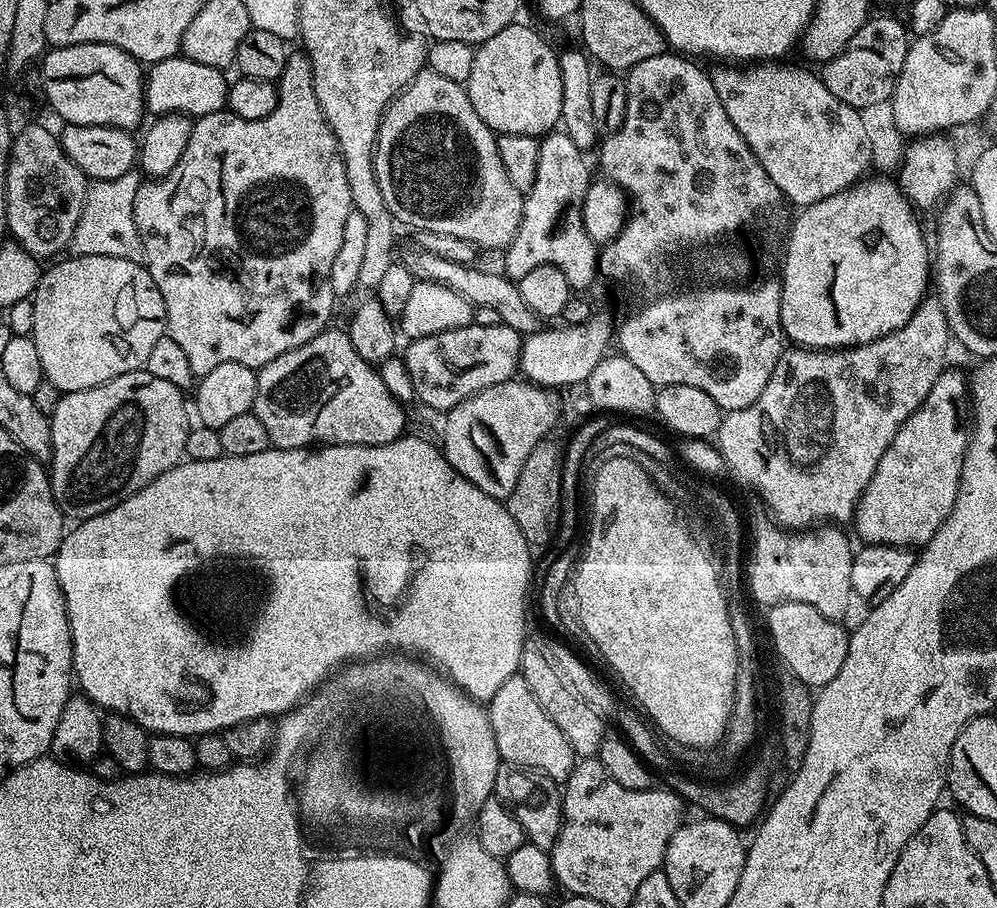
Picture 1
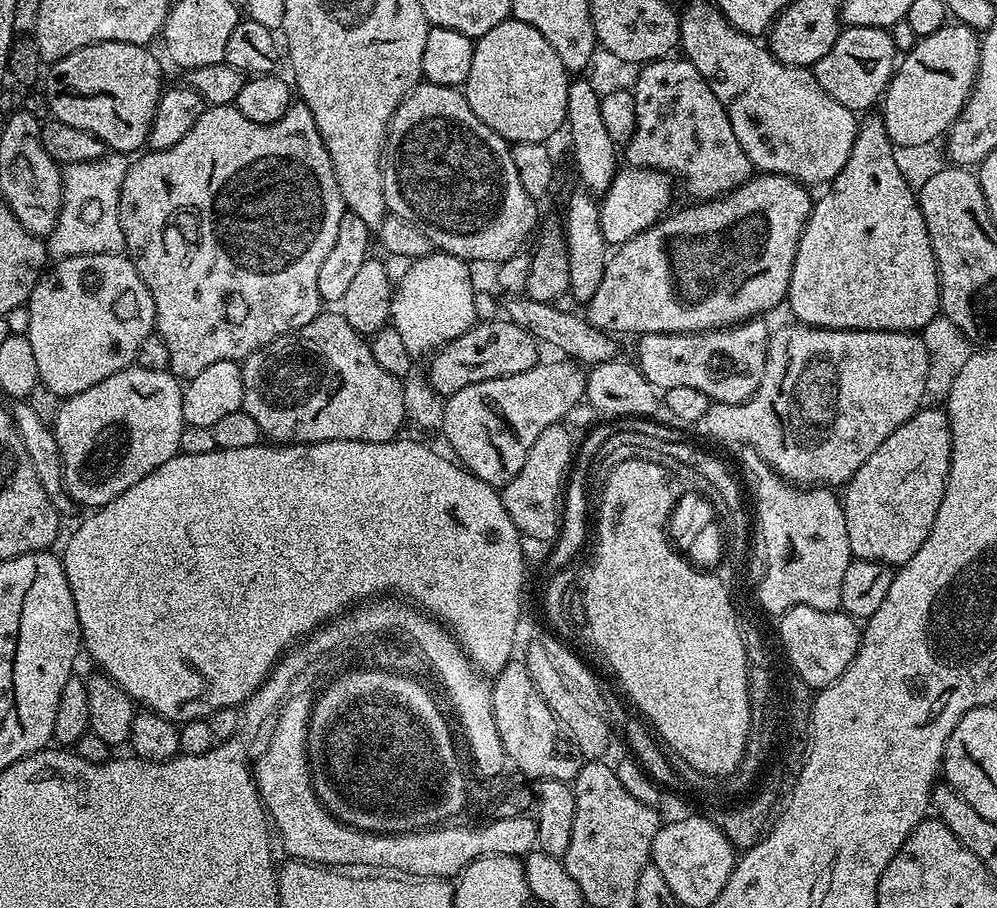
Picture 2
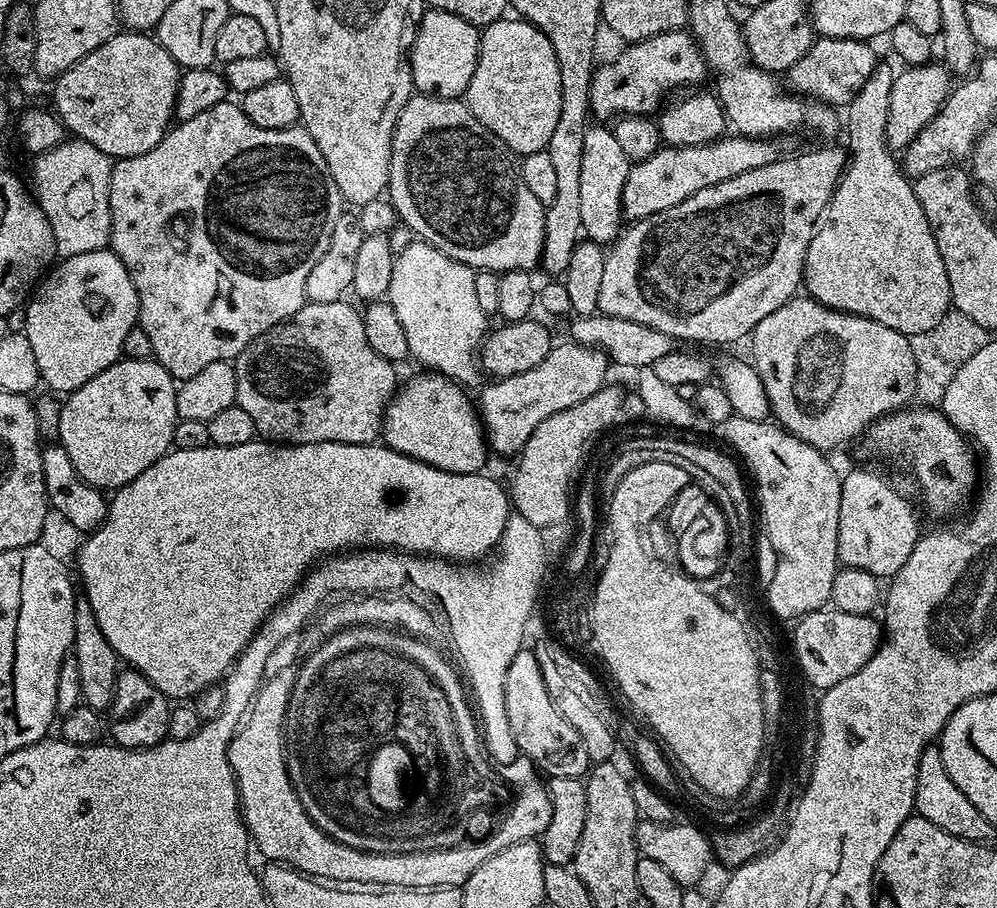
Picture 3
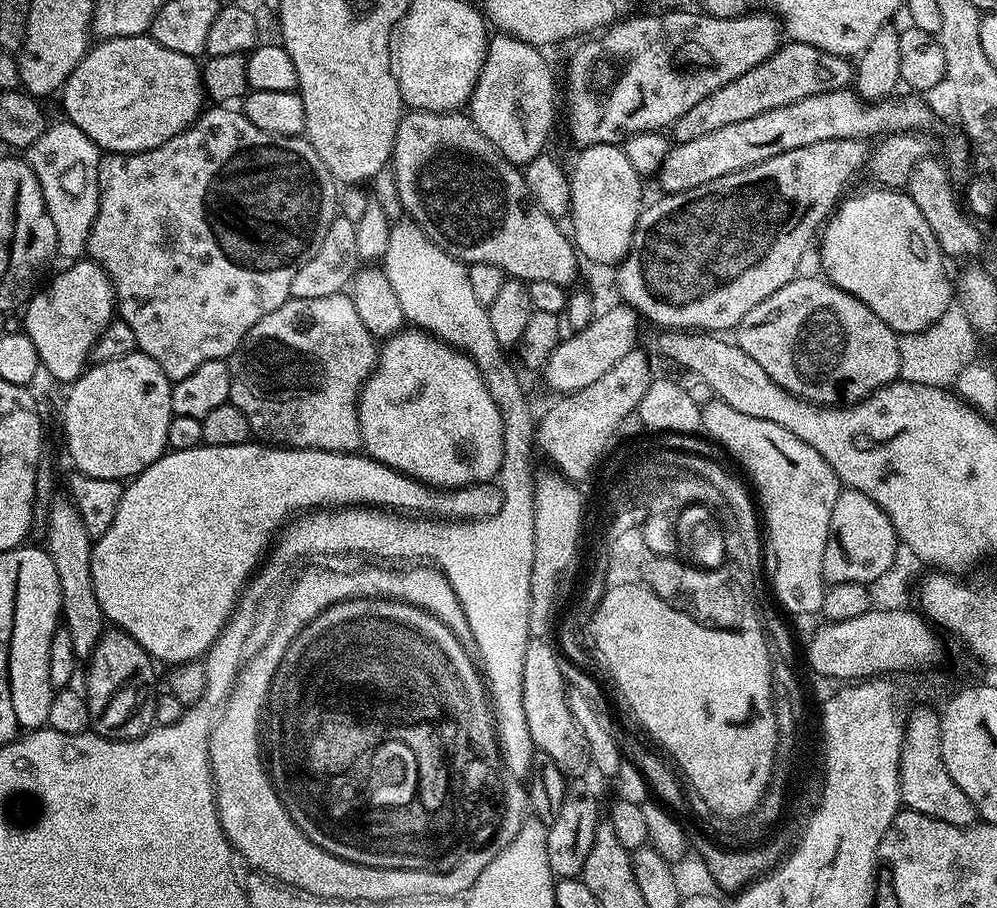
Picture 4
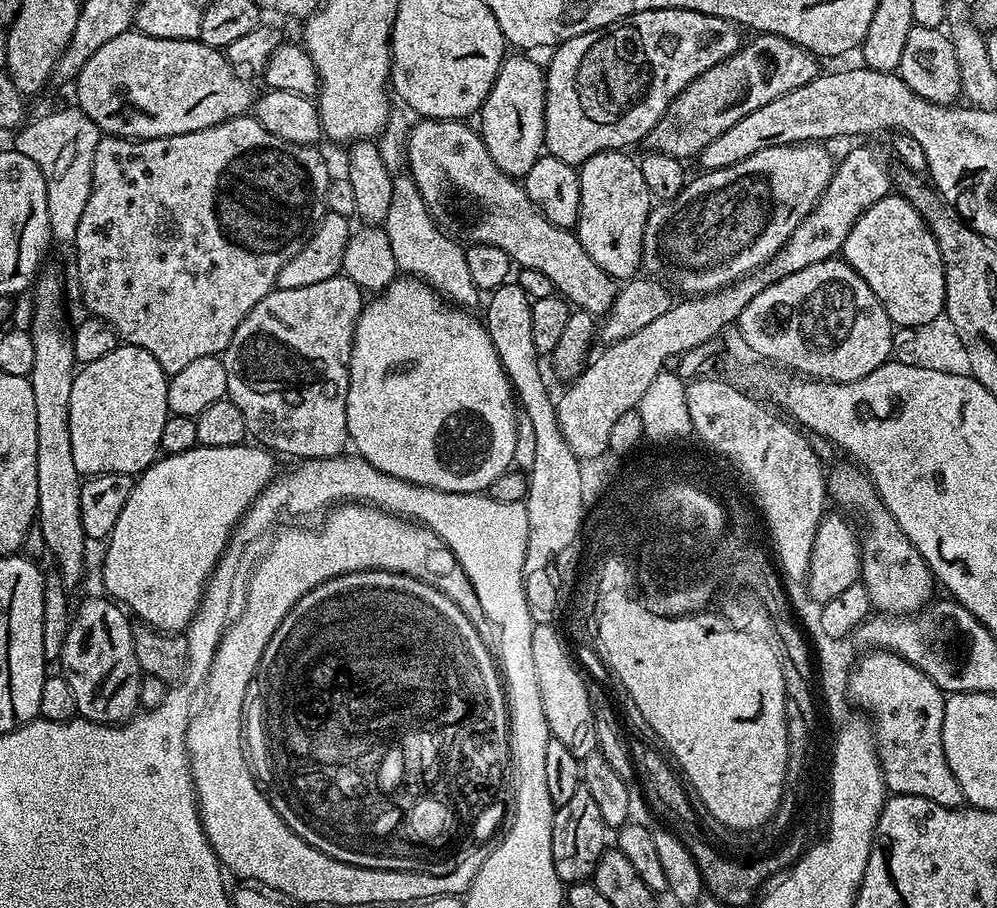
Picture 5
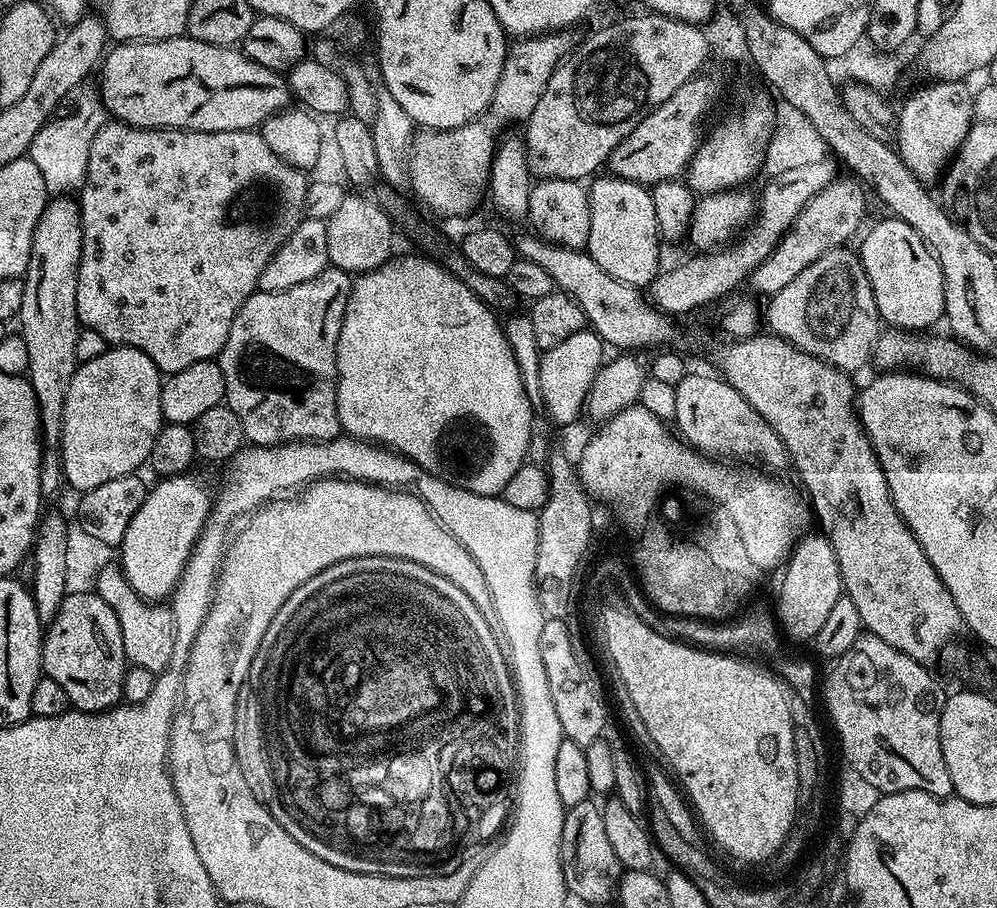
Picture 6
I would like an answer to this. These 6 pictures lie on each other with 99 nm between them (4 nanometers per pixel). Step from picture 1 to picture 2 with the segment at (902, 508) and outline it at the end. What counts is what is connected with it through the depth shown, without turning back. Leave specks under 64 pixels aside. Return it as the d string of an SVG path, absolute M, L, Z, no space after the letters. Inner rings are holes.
M921 407L908 421L858 470L852 475L842 492L842 503L846 516L846 529L849 534L850 550L853 557L858 560L873 560L879 564L899 566L910 562L918 550L922 550L922 542L930 534L934 526L934 514L938 514L938 506L944 497L944 487L948 481L948 471L952 461L952 431L948 425L948 414L943 407L928 408Z

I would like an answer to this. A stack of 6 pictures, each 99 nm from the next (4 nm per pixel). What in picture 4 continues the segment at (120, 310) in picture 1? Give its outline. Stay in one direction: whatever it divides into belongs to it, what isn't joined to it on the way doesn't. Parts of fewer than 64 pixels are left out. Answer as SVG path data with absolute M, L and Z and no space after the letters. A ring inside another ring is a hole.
M81 258L71 261L64 267L68 268L62 269L48 285L45 283L28 301L22 312L22 331L30 338L30 342L34 342L34 350L38 350L41 369L45 373L48 371L54 379L61 380L64 386L68 386L89 367L92 347L112 323L118 305L112 291L112 280L104 273L101 264L94 263L91 258Z

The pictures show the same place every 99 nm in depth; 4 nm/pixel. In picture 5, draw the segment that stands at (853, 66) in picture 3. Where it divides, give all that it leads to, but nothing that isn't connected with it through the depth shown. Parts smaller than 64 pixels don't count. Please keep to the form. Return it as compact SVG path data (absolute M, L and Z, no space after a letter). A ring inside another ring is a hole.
M756 34L751 38L753 40L749 44L747 41L739 51L723 60L721 64L712 66L710 70L706 70L706 74L689 82L672 99L672 105L666 110L666 114L662 114L660 121L647 134L646 144L649 144L647 147L651 151L661 152L674 160L688 162L691 156L692 159L699 157L700 152L706 146L710 146L710 142L714 142L714 138L726 134L726 130L730 130L734 122L742 122L746 114L754 114L754 110L762 110L766 102L774 102L774 98L790 94L816 79L818 75L817 57L807 52L802 46L784 40L781 36Z

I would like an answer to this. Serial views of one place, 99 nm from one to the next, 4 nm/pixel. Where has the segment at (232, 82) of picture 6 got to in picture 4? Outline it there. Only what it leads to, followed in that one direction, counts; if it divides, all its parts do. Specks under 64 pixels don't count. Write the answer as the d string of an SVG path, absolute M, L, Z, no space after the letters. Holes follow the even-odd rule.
M148 34L142 36L123 36L122 38L114 38L113 40L100 40L97 45L97 48L96 45L89 47L88 51L84 53L84 57L78 62L78 66L74 66L70 78L62 89L62 97L64 96L64 112L68 115L65 117L74 126L78 126L83 130L105 153L145 152L151 148L157 148L158 146L162 146L162 142L166 142L171 136L176 136L180 132L183 132L185 128L189 128L191 124L196 123L200 119L202 109L206 104L206 97L204 95L204 86L200 83L201 65L193 57L186 54L178 54L178 50L166 50L166 46L162 46Z

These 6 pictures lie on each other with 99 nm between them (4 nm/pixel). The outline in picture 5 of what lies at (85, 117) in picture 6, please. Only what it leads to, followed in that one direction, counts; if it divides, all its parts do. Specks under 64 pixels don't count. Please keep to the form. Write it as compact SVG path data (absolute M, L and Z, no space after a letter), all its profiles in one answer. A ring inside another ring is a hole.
M79 107L64 108L36 121L25 123L15 133L15 151L26 154L30 162L42 170L46 182L46 206L50 218L52 240L71 245L76 238L78 222L82 222L82 210L86 210L86 198L92 189L94 150L102 135L98 125Z

